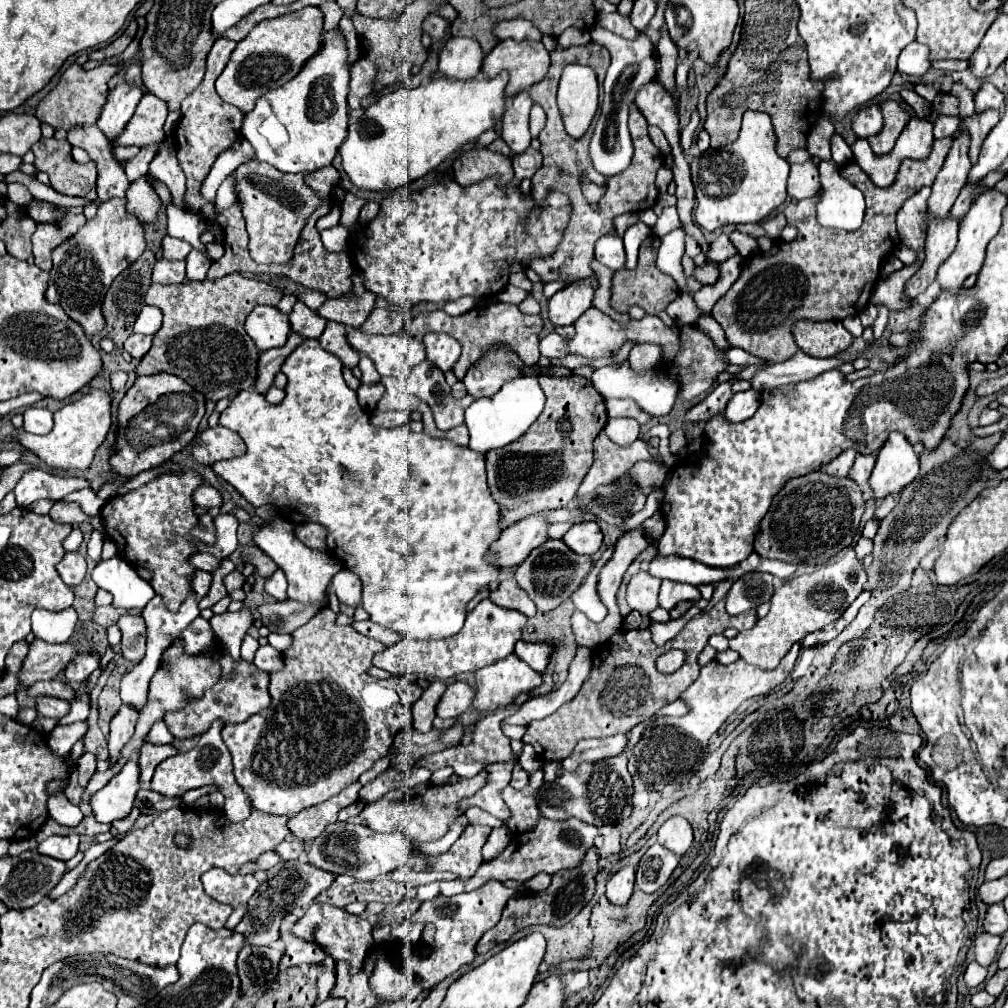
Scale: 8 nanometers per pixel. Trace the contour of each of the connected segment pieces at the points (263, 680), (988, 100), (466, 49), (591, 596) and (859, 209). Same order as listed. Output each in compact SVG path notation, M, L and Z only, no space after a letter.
M219 640L219 644L223 646L221 648L223 654L217 656L217 660L221 660L221 680L217 680L217 684L213 688L209 688L209 692L205 692L205 696L201 696L201 700L193 700L193 704L187 704L187 708L183 708L181 712L169 712L169 716L165 716L165 720L163 720L175 740L187 740L193 736L201 736L211 728L211 724L215 720L221 720L223 724L245 722L247 718L265 710L271 704L271 698L267 692L269 674L263 670L257 670L255 664L249 664L245 660L235 662L229 656L225 644L221 640Z
M983 82L983 86L975 94L975 112L985 112L989 108L999 110L1003 104L1005 104L1005 96L991 82Z
M449 38L439 50L439 72L455 80L477 78L481 72L483 52L473 38Z
M607 548L607 550L603 552L603 556L597 560L595 568L589 572L585 584L571 596L571 600L575 602L575 608L577 608L579 612L583 612L583 614L585 614L589 620L593 620L593 622L601 622L601 620L607 616L607 608L605 608L605 604L601 602L601 598L599 598L599 594L597 594L597 580L599 580L601 568L603 568L605 562L611 558L611 554L613 554L613 548Z
M833 160L819 162L821 176L821 202L817 204L817 220L825 228L857 230L863 220L865 200L863 194L839 174Z

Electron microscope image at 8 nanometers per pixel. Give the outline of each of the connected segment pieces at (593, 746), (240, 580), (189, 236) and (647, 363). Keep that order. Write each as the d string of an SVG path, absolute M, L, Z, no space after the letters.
M627 734L581 740L575 746L575 750L571 752L571 756L563 762L563 768L565 770L573 770L575 766L579 766L583 762L599 762L599 760L607 760L607 758L619 756L619 754L625 752L627 742L629 742Z
M233 570L231 574L225 576L223 584L225 584L227 592L233 592L233 590L237 590L237 588L241 588L241 586L245 584L245 576L243 576L239 570Z
M169 202L167 222L169 222L169 230L167 230L169 236L175 236L175 238L181 238L181 240L189 242L195 250L199 250L207 256L207 246L199 240L199 236L207 228L207 224L199 214L189 212L189 210L181 210L173 202Z
M637 344L631 348L629 366L637 372L649 372L661 358L661 346L657 344Z

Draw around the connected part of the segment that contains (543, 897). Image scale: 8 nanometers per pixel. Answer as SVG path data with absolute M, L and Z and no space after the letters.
M589 848L585 854L585 860L581 866L573 868L573 870L561 870L553 876L551 886L539 894L535 898L535 894L519 894L519 896L511 896L509 904L505 904L505 912L499 920L499 924L485 932L485 936L481 936L481 940L477 942L475 952L477 954L485 954L491 948L495 948L501 942L511 940L513 934L517 934L519 930L525 930L529 926L535 924L545 924L545 926L565 926L567 922L571 922L581 910L583 906L593 898L595 892L595 874L599 872L599 854L595 852L595 848Z

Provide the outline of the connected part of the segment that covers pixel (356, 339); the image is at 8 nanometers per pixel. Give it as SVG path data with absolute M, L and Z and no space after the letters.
M359 328L347 330L347 342L359 354L373 360L377 372L383 378L397 378L401 382L401 392L407 392L409 368L425 360L425 346L407 334L393 336L369 336Z

